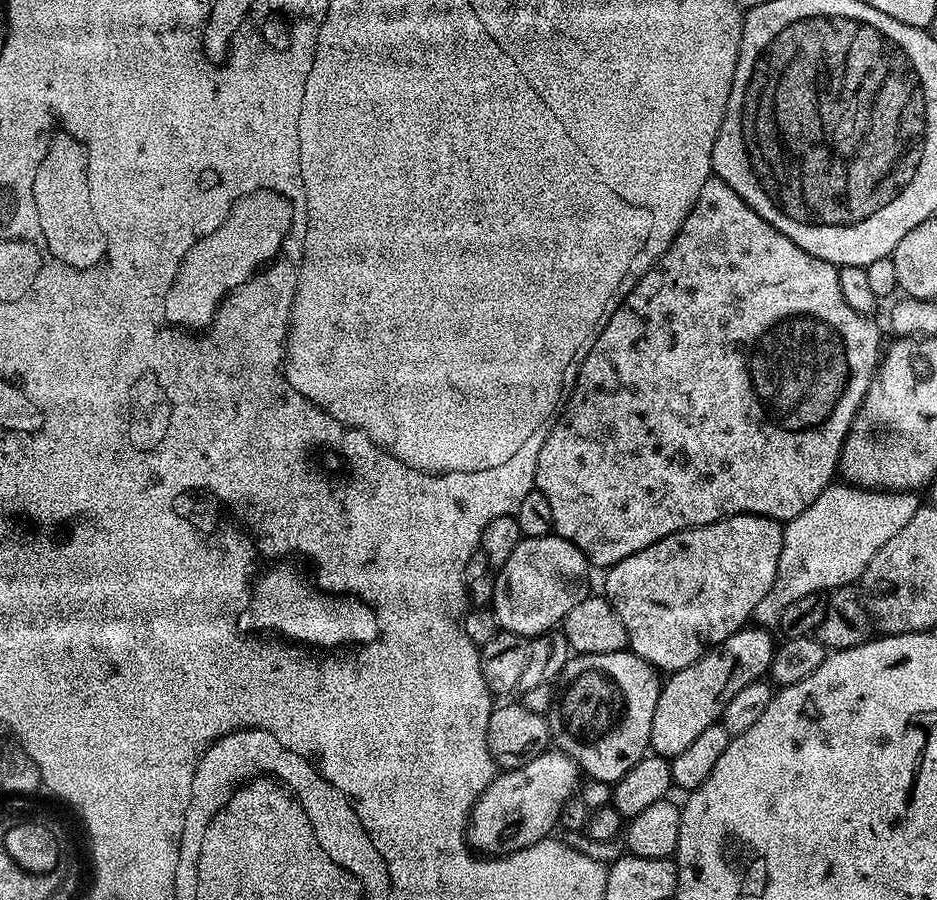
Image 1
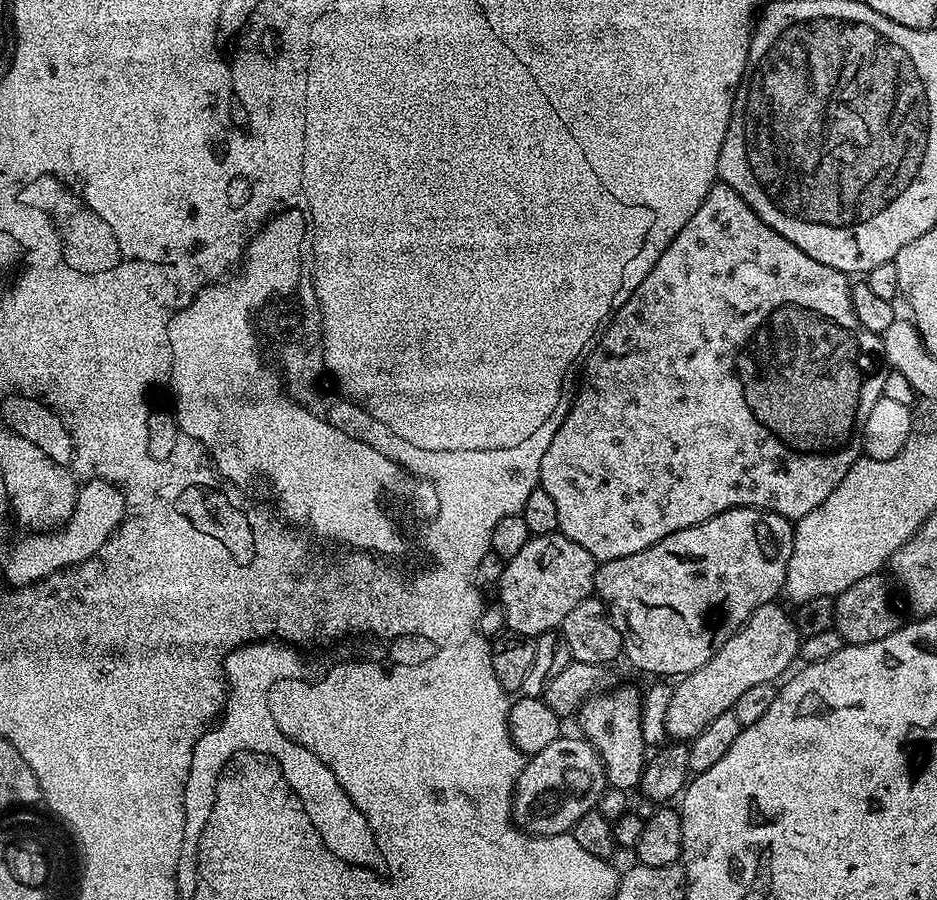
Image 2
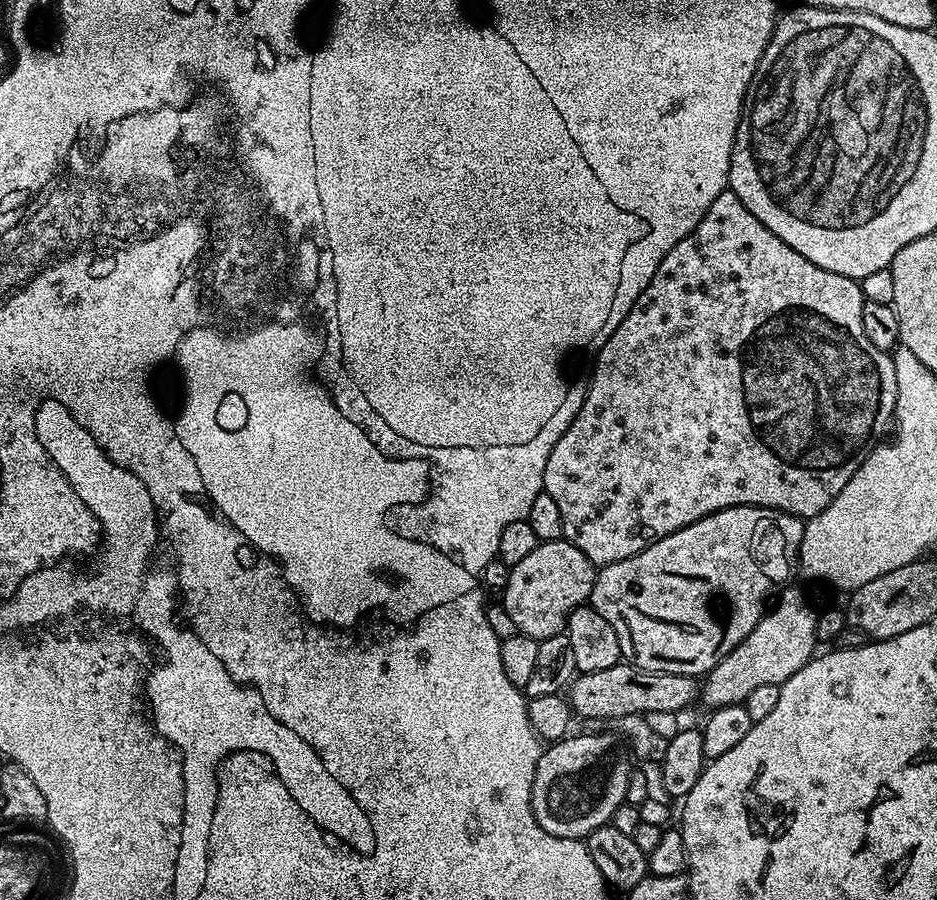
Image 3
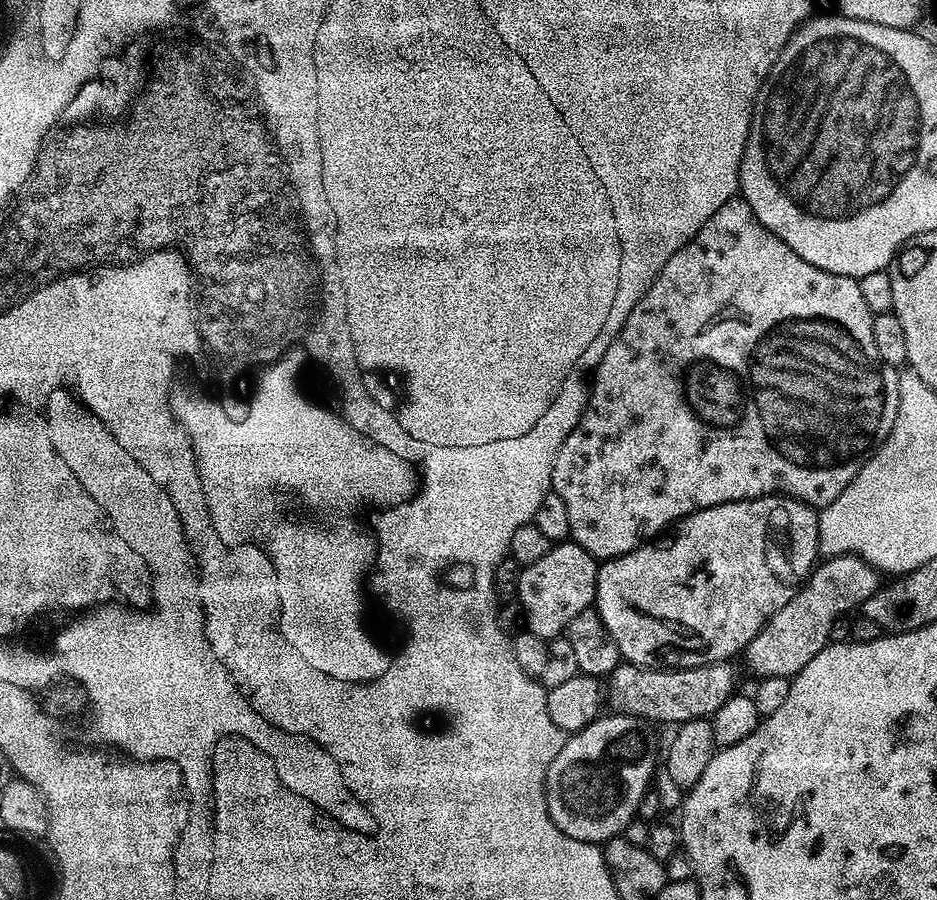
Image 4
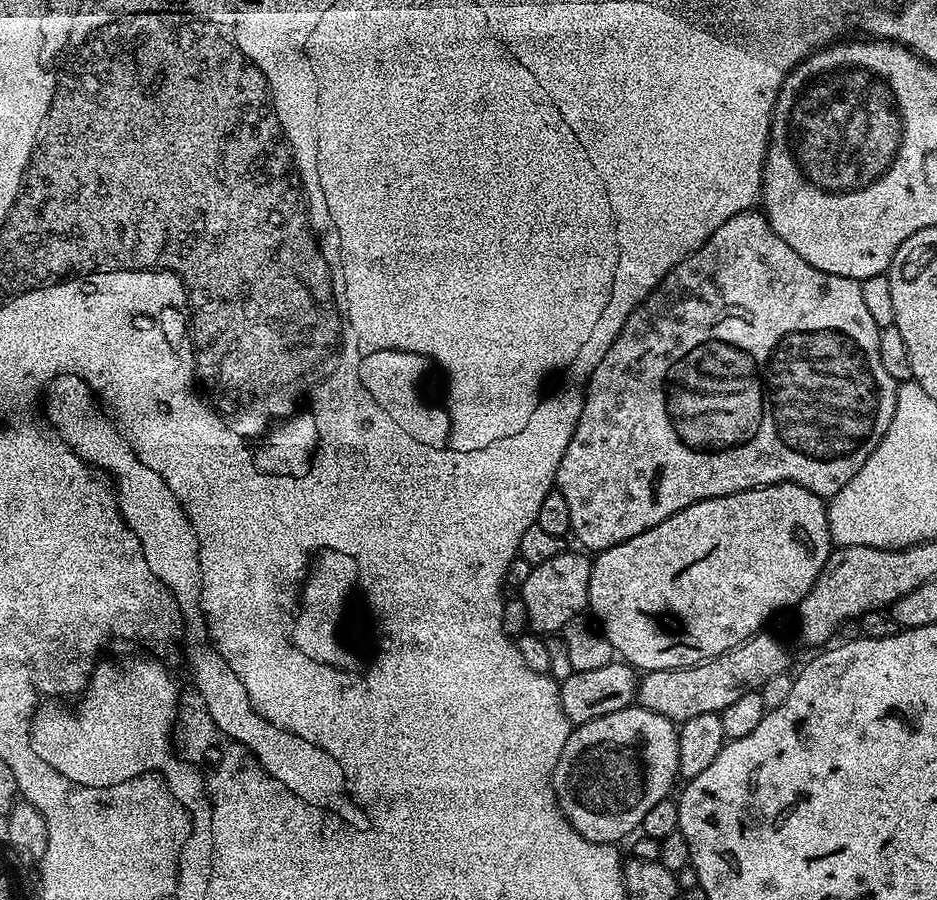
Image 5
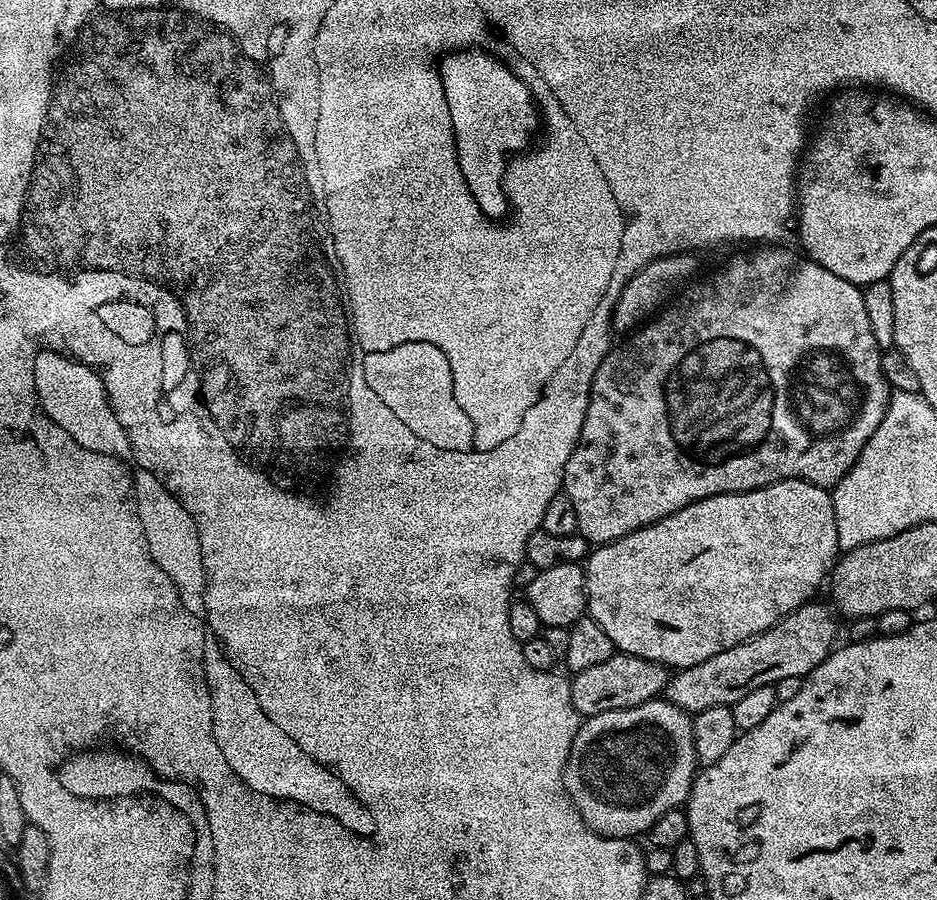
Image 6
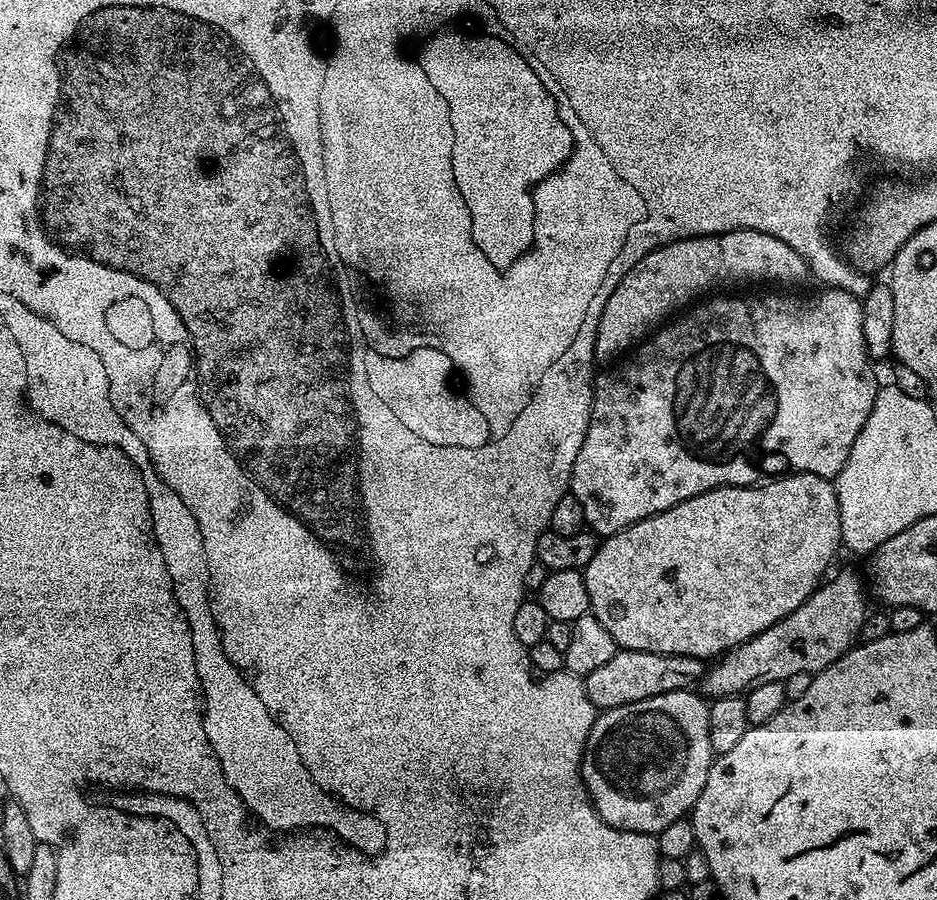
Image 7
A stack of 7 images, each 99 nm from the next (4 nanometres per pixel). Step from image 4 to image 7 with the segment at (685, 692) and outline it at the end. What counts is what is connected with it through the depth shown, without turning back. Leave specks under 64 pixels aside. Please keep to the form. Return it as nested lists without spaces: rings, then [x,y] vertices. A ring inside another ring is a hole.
[[[840,572],[833,580],[831,580],[831,578],[825,579],[820,587],[810,594],[810,598],[806,598],[806,602],[802,602],[802,606],[798,606],[798,610],[794,610],[789,616],[782,618],[774,626],[770,626],[766,630],[759,632],[753,640],[748,640],[745,644],[739,644],[737,648],[732,648],[730,651],[724,653],[723,656],[719,657],[719,659],[713,663],[716,665],[714,665],[713,668],[711,665],[704,673],[704,679],[702,681],[703,695],[712,700],[717,700],[723,696],[744,696],[750,690],[754,690],[754,686],[766,686],[766,682],[783,682],[786,678],[790,678],[790,674],[806,674],[807,672],[815,674],[822,671],[826,666],[830,666],[835,660],[847,654],[857,641],[861,639],[860,631],[864,628],[864,592],[866,596],[866,584],[862,579],[861,573],[859,576],[856,572]]]

